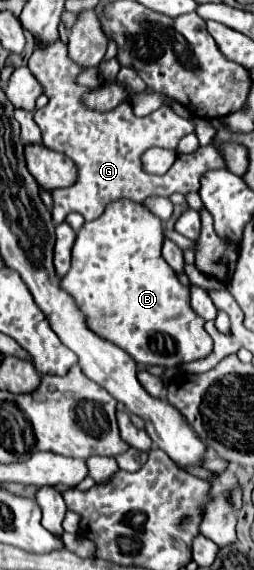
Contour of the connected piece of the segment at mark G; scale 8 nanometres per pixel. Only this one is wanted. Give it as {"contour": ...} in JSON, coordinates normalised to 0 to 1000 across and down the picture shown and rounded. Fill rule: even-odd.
{"contour":[[[217,68],[209,75],[138,72],[138,89],[114,104],[114,121],[169,146],[177,167],[193,170],[193,184],[177,191],[138,195],[138,216],[161,223],[169,251],[193,261],[224,261],[264,275],[295,275],[311,293],[303,318],[280,328],[217,332],[209,346],[209,388],[232,395],[287,370],[319,374],[335,388],[382,384],[413,360],[500,346],[524,353],[571,353],[579,346],[673,346],[681,339],[744,342],[783,339],[791,311],[839,296],[886,296],[886,279],[862,268],[854,254],[831,251],[815,258],[776,261],[760,272],[697,268],[689,289],[642,307],[587,307],[555,296],[555,268],[587,258],[657,258],[697,265],[697,251],[720,237],[764,230],[744,209],[697,202],[673,188],[634,188],[579,205],[539,205],[508,177],[469,181],[469,188],[437,195],[374,195],[335,181],[335,167],[374,160],[382,153],[335,153],[303,146],[311,128],[343,125],[343,118],[295,111],[264,96],[264,75]]]}

